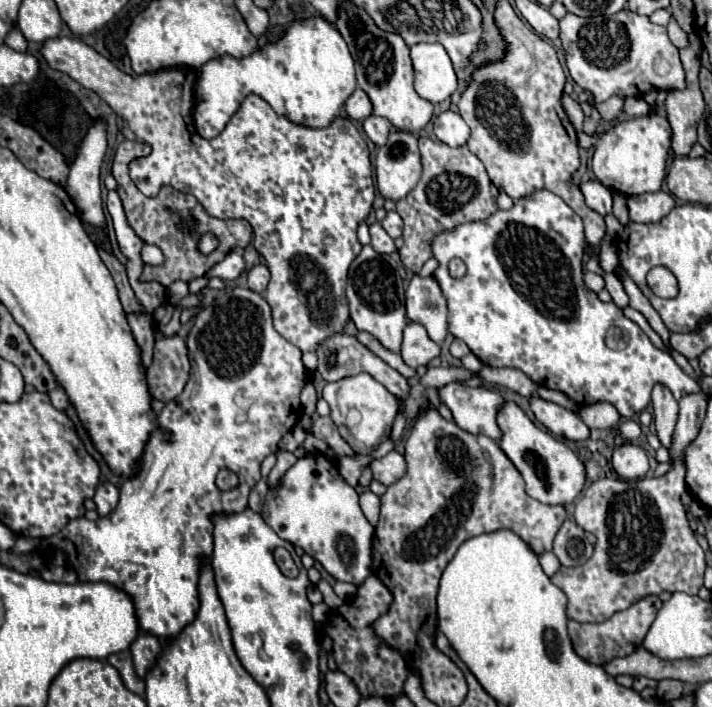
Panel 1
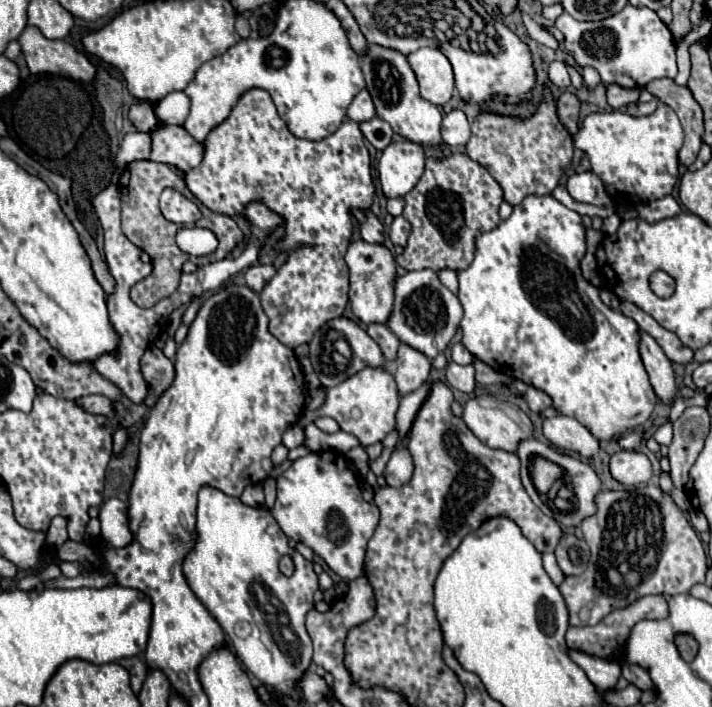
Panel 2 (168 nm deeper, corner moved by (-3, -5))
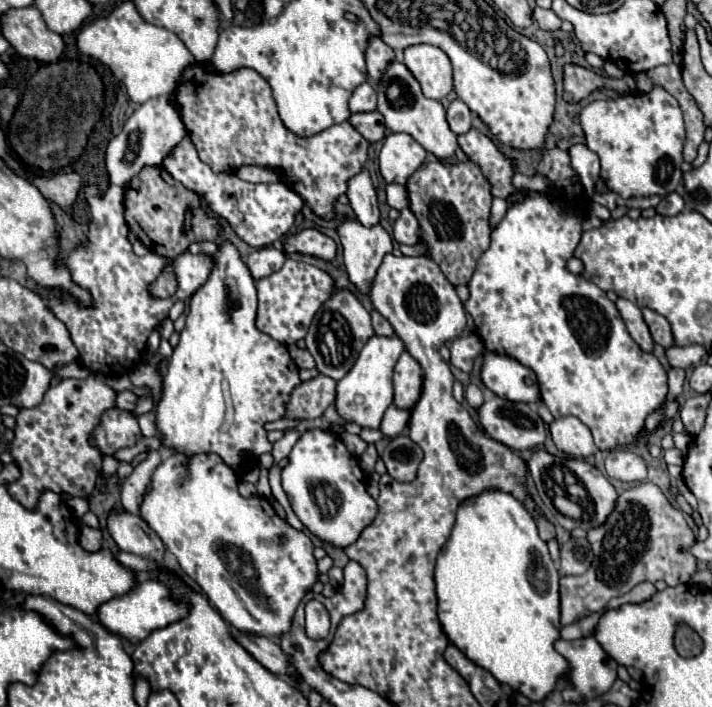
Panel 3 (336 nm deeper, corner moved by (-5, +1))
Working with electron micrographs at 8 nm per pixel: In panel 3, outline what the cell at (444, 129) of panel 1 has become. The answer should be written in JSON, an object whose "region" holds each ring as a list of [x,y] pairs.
{"region":[[[455,99],[447,107],[447,123],[449,123],[451,131],[457,135],[467,133],[471,129],[471,111],[461,99]]]}

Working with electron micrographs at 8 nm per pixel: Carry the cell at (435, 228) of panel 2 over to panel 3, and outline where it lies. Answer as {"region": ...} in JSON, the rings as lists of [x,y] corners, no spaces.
{"region":[[[437,159],[427,165],[421,165],[411,175],[405,187],[409,193],[409,209],[415,213],[419,221],[419,241],[425,245],[425,255],[441,267],[441,271],[453,285],[467,285],[479,255],[483,255],[483,251],[487,251],[489,247],[489,233],[491,233],[489,217],[491,217],[493,195],[491,195],[491,183],[485,179],[481,167],[471,159],[457,163]]]}

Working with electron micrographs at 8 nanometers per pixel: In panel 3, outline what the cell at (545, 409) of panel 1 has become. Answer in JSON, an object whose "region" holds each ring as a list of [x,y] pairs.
{"region":[[[571,415],[559,417],[549,425],[549,431],[555,445],[567,455],[589,457],[597,451],[597,445],[593,441],[589,427],[581,423],[577,417],[571,417]]]}

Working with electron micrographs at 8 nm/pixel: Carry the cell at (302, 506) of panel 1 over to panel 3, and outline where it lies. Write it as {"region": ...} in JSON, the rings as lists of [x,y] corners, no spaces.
{"region":[[[323,429],[305,431],[289,453],[289,463],[281,471],[283,491],[299,521],[323,543],[335,549],[353,545],[365,527],[377,517],[377,503],[367,493],[365,475],[357,457],[347,451],[341,437]]]}

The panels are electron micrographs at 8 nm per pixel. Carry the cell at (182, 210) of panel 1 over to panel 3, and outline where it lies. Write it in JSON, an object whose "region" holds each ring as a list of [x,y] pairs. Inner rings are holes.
{"region":[[[143,167],[127,185],[125,185],[125,221],[129,229],[137,235],[137,239],[157,255],[161,255],[167,263],[159,277],[149,285],[149,293],[155,299],[171,297],[177,291],[177,279],[173,271],[175,259],[189,249],[191,243],[197,241],[215,241],[221,235],[219,219],[209,217],[201,205],[201,199],[195,191],[187,189],[183,183],[175,181],[165,167]],[[191,211],[191,233],[183,233],[181,225],[185,213]]]}

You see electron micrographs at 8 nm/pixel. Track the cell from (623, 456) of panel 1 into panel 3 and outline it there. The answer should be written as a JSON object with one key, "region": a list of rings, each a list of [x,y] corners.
{"region":[[[611,451],[605,459],[605,471],[609,477],[625,483],[643,481],[647,477],[645,461],[633,451]]]}

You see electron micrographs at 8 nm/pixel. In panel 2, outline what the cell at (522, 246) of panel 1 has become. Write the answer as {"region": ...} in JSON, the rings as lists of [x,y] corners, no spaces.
{"region":[[[529,195],[529,197],[525,197],[519,205],[513,207],[513,213],[511,213],[509,219],[501,221],[495,229],[483,233],[477,239],[475,261],[467,269],[457,273],[457,277],[459,277],[459,301],[461,301],[463,309],[465,309],[465,315],[463,315],[463,321],[461,321],[463,345],[471,351],[473,357],[485,361],[495,371],[499,371],[503,375],[509,375],[509,377],[515,377],[515,379],[521,379],[523,383],[533,385],[533,387],[545,391],[553,399],[553,407],[557,409],[559,415],[575,417],[599,441],[611,441],[611,439],[619,437],[621,433],[631,431],[631,429],[643,425],[651,417],[659,397],[653,393],[653,387],[649,383],[649,377],[645,373],[645,367],[643,367],[643,361],[641,361],[641,355],[639,355],[639,333],[637,333],[639,327],[637,327],[637,323],[633,319],[625,317],[623,313],[615,313],[615,311],[609,311],[609,309],[605,313],[603,309],[595,307],[595,303],[591,301],[591,297],[589,297],[591,285],[581,277],[581,271],[579,271],[579,261],[583,259],[585,251],[587,251],[587,245],[585,245],[585,227],[581,223],[581,215],[577,211],[567,209],[563,203],[559,203],[551,195],[545,195],[545,197]]]}

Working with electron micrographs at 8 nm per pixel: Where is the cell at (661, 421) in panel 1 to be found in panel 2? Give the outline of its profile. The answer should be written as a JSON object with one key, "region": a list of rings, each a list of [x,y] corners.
{"region":[[[639,329],[639,353],[655,393],[663,403],[671,403],[675,397],[675,377],[671,361],[665,357],[665,353],[661,353],[657,341],[653,341],[653,337],[649,337],[641,329]]]}

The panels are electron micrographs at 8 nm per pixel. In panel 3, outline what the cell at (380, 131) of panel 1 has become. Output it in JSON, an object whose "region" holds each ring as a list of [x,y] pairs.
{"region":[[[371,111],[371,113],[353,113],[349,117],[351,125],[369,141],[369,143],[375,143],[375,141],[381,141],[385,137],[385,119],[379,111]]]}

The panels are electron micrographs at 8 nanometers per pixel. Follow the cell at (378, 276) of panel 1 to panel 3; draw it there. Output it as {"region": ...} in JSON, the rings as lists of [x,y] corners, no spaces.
{"region":[[[359,221],[341,223],[337,233],[341,237],[349,281],[361,295],[369,295],[383,257],[393,251],[389,233],[381,225],[367,229]]]}

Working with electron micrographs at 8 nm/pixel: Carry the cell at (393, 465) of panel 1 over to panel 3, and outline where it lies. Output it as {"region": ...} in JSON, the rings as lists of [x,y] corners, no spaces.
{"region":[[[399,435],[389,441],[381,459],[387,465],[387,473],[395,481],[413,481],[417,475],[417,467],[423,459],[423,451],[407,435]]]}

